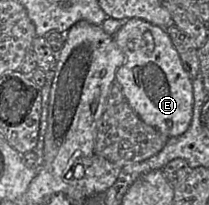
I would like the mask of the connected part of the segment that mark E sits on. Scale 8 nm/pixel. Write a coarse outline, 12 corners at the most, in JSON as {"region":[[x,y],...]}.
{"region":[[128,19],[113,35],[117,82],[168,138],[193,113],[192,80],[164,28]]}

